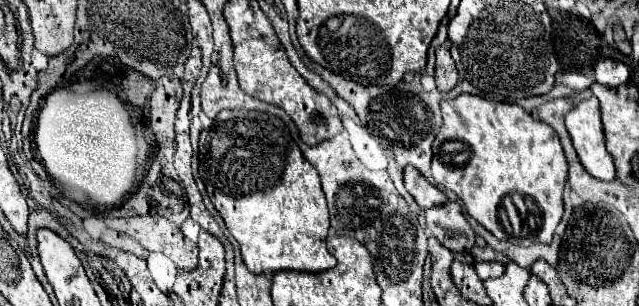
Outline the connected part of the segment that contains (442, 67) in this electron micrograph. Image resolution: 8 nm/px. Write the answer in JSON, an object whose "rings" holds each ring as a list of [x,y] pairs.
{"rings":[[[446,46],[436,48],[436,74],[434,74],[434,78],[436,78],[440,92],[450,92],[458,82],[458,70],[456,70],[450,50]]]}

